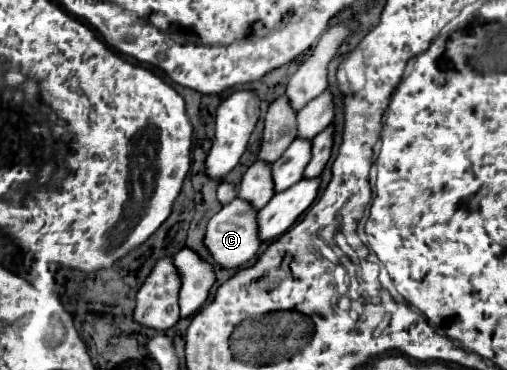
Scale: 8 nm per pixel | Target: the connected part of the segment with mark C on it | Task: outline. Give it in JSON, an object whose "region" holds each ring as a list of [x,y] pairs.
{"region":[[[236,198],[230,204],[222,206],[222,210],[210,218],[204,244],[212,252],[214,262],[222,264],[224,268],[242,268],[256,256],[256,252],[260,248],[256,216],[258,216],[258,212],[254,210],[254,206],[250,206],[250,202]]]}

